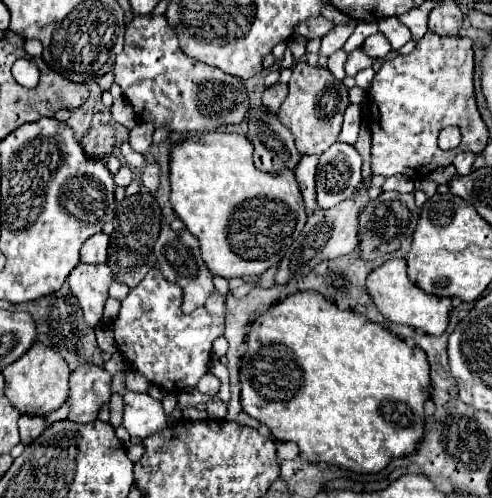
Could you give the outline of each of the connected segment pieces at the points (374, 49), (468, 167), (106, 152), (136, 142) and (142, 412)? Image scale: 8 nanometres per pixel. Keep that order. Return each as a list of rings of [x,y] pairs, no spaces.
[[[376,32],[372,36],[368,36],[364,42],[362,42],[362,50],[370,56],[370,58],[384,58],[392,48],[390,48],[390,42],[384,34]]]
[[[458,152],[458,154],[454,156],[454,160],[452,160],[454,168],[456,168],[458,174],[462,174],[462,176],[466,176],[466,174],[472,172],[472,162],[474,162],[474,154],[472,154],[472,152]]]
[[[98,124],[90,130],[86,130],[84,136],[80,138],[80,144],[84,148],[84,154],[90,160],[106,162],[106,158],[114,152],[114,146],[116,146],[114,126],[112,124]]]
[[[150,120],[148,122],[138,122],[130,132],[130,146],[140,154],[146,152],[152,144],[152,134],[154,134],[154,124]]]
[[[124,390],[124,428],[130,436],[146,438],[158,428],[166,426],[166,414],[160,400],[150,398],[148,394]]]

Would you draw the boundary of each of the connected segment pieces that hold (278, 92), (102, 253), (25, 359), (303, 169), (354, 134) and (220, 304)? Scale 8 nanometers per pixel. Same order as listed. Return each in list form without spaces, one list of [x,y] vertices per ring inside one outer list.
[[[276,82],[274,86],[266,88],[264,94],[262,94],[262,102],[266,108],[270,108],[270,112],[276,112],[280,108],[280,104],[284,102],[288,94],[288,84],[282,84],[282,82]]]
[[[98,232],[82,244],[80,260],[84,264],[102,264],[106,262],[106,248],[108,248],[108,236],[104,232]]]
[[[34,342],[34,346],[24,356],[20,356],[14,364],[2,370],[2,376],[6,378],[6,390],[4,390],[6,398],[22,414],[46,416],[48,412],[58,410],[66,402],[70,368],[54,348],[44,346],[42,342]]]
[[[302,154],[300,160],[298,160],[298,164],[296,164],[296,170],[294,170],[308,212],[314,212],[318,208],[318,204],[314,200],[314,174],[316,174],[316,164],[318,164],[318,158],[316,156]]]
[[[350,104],[344,112],[344,124],[342,124],[342,132],[338,140],[346,144],[354,144],[358,138],[358,130],[360,130],[360,106]]]
[[[217,289],[214,290],[214,293],[208,298],[205,308],[211,314],[216,314],[219,316],[226,316],[225,310],[225,296],[223,296]]]

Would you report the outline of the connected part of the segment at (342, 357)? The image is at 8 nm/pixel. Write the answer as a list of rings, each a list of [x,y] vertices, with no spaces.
[[[296,292],[272,304],[268,310],[260,312],[250,322],[250,332],[246,334],[246,352],[242,354],[242,360],[240,360],[240,384],[242,384],[242,392],[240,392],[242,410],[252,418],[256,418],[258,422],[266,424],[276,440],[296,442],[300,448],[300,456],[304,460],[314,464],[334,462],[336,466],[354,470],[354,472],[378,472],[384,466],[388,466],[392,458],[410,454],[424,434],[424,402],[430,398],[430,366],[424,350],[420,350],[418,346],[406,344],[402,338],[394,336],[386,326],[380,326],[352,310],[340,310],[334,302],[326,300],[316,292]]]

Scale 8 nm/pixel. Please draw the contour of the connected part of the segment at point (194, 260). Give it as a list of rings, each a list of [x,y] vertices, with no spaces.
[[[162,222],[160,228],[160,236],[154,244],[154,254],[158,258],[158,266],[164,274],[166,280],[176,282],[184,288],[184,312],[190,312],[198,306],[204,306],[208,292],[212,292],[214,284],[212,284],[212,274],[206,268],[202,256],[200,256],[200,248],[198,248],[198,238],[192,236],[188,230],[172,230],[166,222]]]

